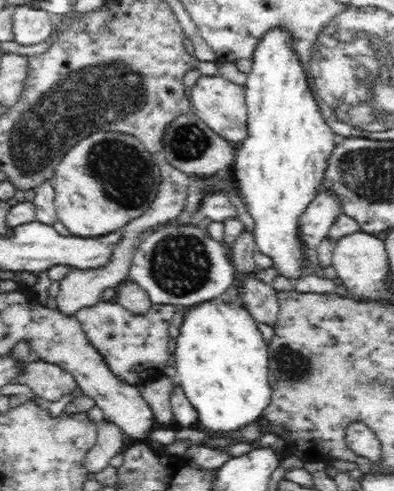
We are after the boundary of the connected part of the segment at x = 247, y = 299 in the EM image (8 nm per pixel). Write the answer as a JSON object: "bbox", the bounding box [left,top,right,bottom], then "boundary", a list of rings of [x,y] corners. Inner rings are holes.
{"bbox":[241,272,280,329],"boundary":[[[252,272],[241,285],[241,302],[256,322],[268,324],[273,329],[280,312],[278,292],[271,284],[262,282]]]}

